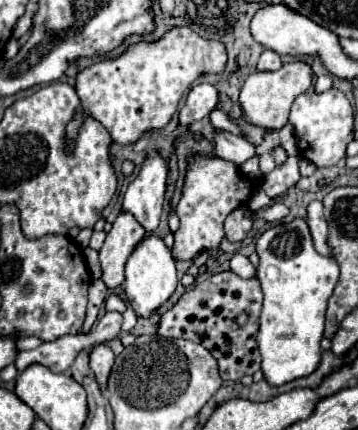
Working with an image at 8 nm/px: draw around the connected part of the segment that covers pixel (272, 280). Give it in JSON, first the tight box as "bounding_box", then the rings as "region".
{"bounding_box":[256,219,338,385],"region":[[[294,219],[292,223],[280,223],[274,229],[270,227],[256,241],[256,253],[260,257],[260,265],[256,271],[258,281],[262,283],[264,307],[260,313],[260,331],[258,331],[258,349],[262,355],[262,371],[264,379],[270,385],[282,385],[298,377],[310,375],[320,363],[320,341],[324,331],[324,313],[328,305],[328,297],[338,283],[338,263],[330,257],[322,257],[316,253],[312,235],[306,219]]]}

